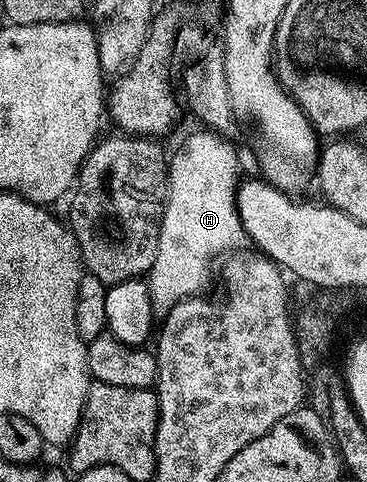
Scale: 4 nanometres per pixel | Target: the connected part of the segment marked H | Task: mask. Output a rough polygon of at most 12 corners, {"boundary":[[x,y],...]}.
{"boundary":[[199,129],[169,155],[156,312],[200,294],[245,243],[239,159]]}

